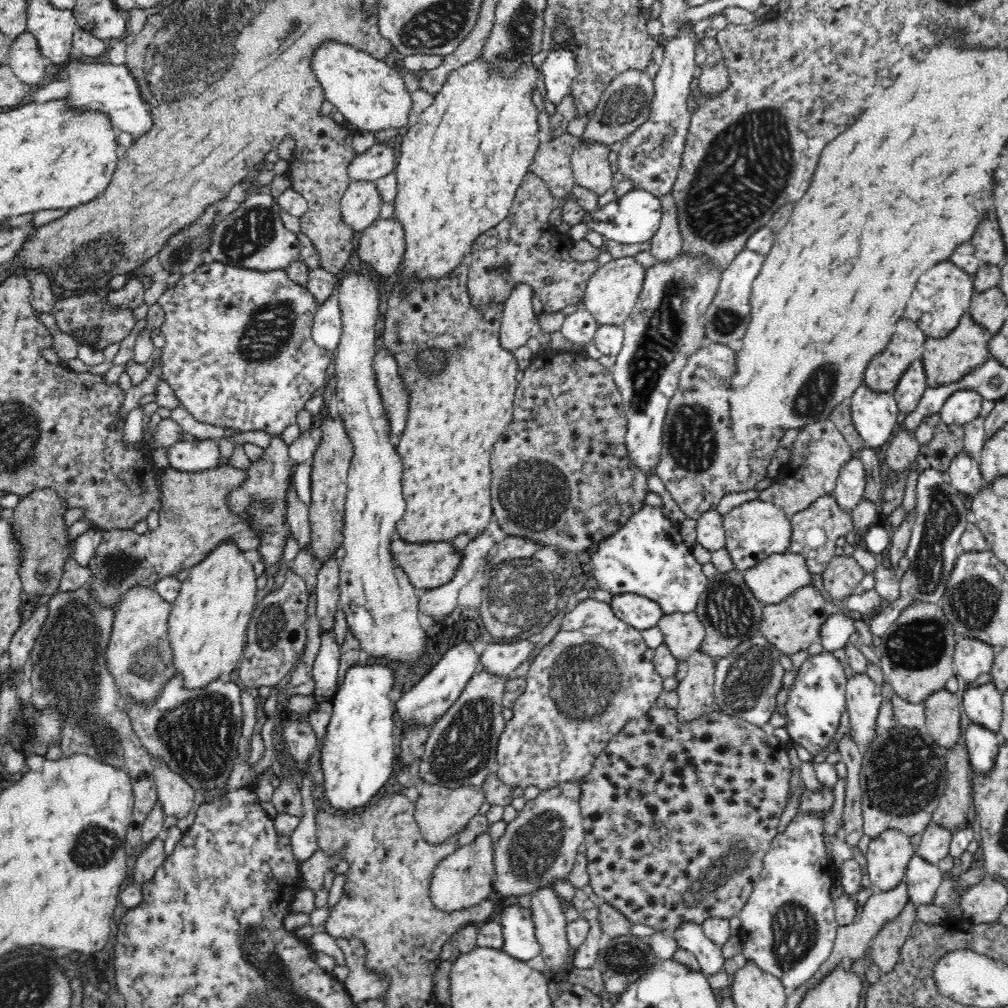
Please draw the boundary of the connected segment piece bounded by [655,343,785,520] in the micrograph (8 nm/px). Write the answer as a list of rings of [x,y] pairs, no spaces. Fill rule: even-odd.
[[[710,343],[688,358],[684,368],[680,370],[678,390],[674,392],[671,403],[668,404],[663,426],[663,446],[655,472],[687,518],[698,520],[707,510],[716,509],[726,494],[752,490],[766,477],[766,470],[776,456],[776,450],[784,436],[784,429],[770,426],[754,427],[750,432],[741,435],[730,425],[731,412],[733,409],[737,410],[732,406],[744,405],[738,394],[732,392],[734,376],[736,351],[728,345]]]

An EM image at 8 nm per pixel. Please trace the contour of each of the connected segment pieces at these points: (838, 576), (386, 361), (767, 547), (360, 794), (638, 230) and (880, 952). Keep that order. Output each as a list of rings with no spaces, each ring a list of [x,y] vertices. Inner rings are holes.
[[[835,556],[822,572],[824,589],[841,604],[860,589],[865,572],[853,556]]]
[[[383,347],[378,350],[372,367],[376,373],[376,384],[382,395],[384,411],[390,419],[390,431],[392,435],[399,437],[404,432],[408,420],[408,389],[400,375],[398,361]]]
[[[752,500],[732,508],[722,515],[724,521],[725,548],[740,571],[756,567],[756,564],[772,554],[787,553],[791,544],[791,519],[775,504],[762,500]]]
[[[356,663],[347,670],[344,682],[339,684],[336,694],[333,696],[332,716],[326,728],[326,738],[322,742],[322,758],[319,768],[324,775],[324,799],[332,807],[343,810],[343,813],[356,810],[356,807],[367,807],[375,800],[375,796],[388,782],[388,778],[394,772],[394,758],[396,758],[396,744],[394,744],[394,702],[388,694],[394,686],[394,670],[388,664],[364,664]]]
[[[632,189],[617,200],[591,212],[591,221],[572,225],[568,235],[574,240],[584,239],[589,230],[599,232],[604,239],[618,243],[638,244],[648,242],[659,229],[662,218],[661,200],[644,189]]]
[[[909,902],[894,921],[887,922],[872,938],[869,952],[873,964],[878,966],[881,975],[894,970],[912,924],[918,920],[915,910],[916,906]]]

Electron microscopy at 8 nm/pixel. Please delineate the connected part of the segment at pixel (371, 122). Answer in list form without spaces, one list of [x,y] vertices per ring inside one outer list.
[[[328,40],[328,42],[324,42],[322,46],[316,48],[310,62],[310,68],[320,82],[326,99],[336,107],[337,112],[345,116],[345,122],[356,126],[359,132],[371,131],[374,133],[376,131],[400,129],[406,127],[409,122],[413,122],[411,119],[414,119],[414,117],[410,115],[412,96],[410,96],[403,79],[400,78],[400,74],[387,66],[382,60],[378,60],[371,54],[348,44]]]

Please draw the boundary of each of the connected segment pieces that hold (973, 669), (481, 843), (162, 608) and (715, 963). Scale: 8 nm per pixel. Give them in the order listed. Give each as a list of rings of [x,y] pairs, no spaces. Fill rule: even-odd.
[[[976,638],[957,640],[954,651],[955,671],[967,683],[978,680],[982,674],[991,672],[996,649]]]
[[[490,833],[477,836],[470,844],[455,850],[436,866],[430,882],[430,899],[440,911],[459,911],[488,899],[493,890],[494,843]]]
[[[135,586],[123,594],[112,624],[106,662],[108,671],[116,683],[135,702],[152,704],[162,688],[175,678],[176,665],[172,655],[172,645],[168,639],[168,617],[173,604],[157,590],[150,587]]]
[[[680,923],[680,926],[670,933],[677,940],[679,948],[691,952],[697,958],[700,971],[707,977],[716,974],[724,966],[725,958],[722,957],[721,946],[704,934],[701,923]]]

